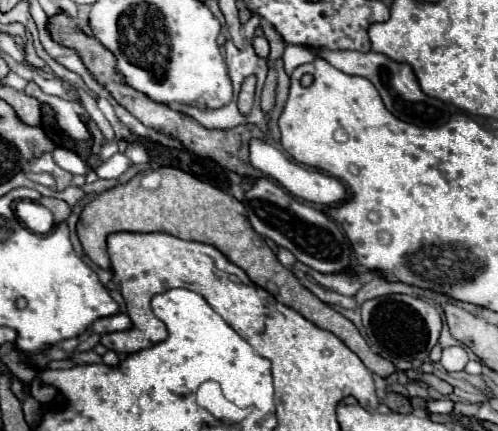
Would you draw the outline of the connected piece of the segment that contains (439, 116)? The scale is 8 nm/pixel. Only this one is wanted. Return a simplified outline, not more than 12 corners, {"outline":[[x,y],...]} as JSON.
{"outline":[[317,50],[363,76],[385,108],[419,128],[447,124],[447,104],[421,92],[409,64],[377,52]]}

